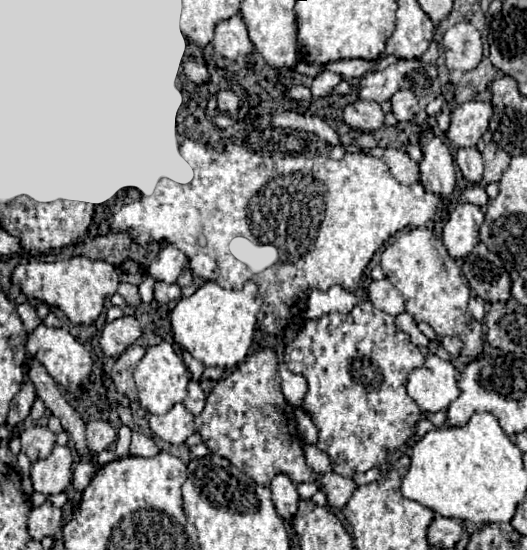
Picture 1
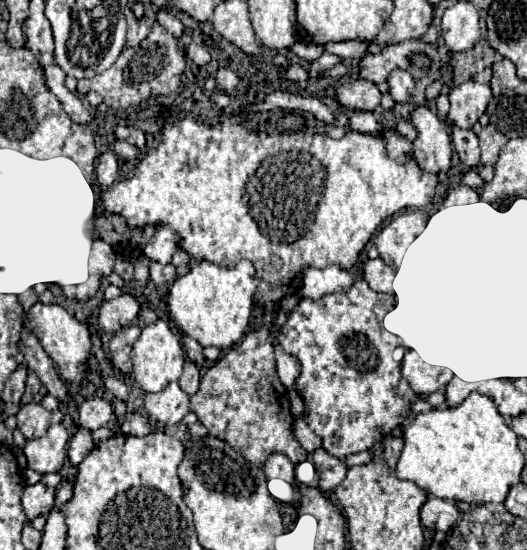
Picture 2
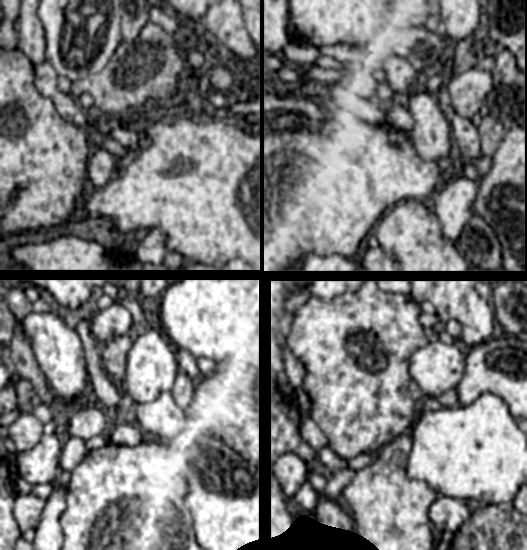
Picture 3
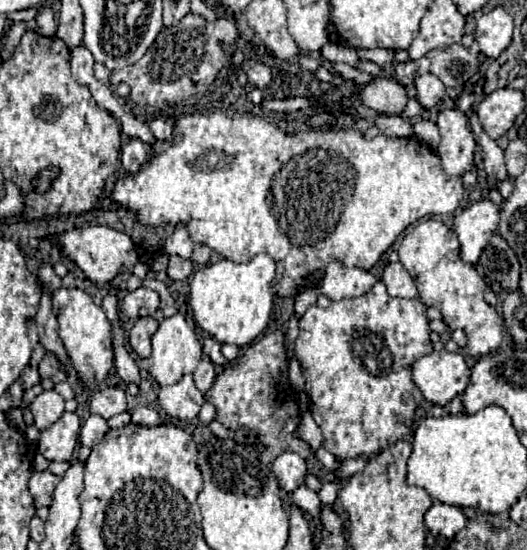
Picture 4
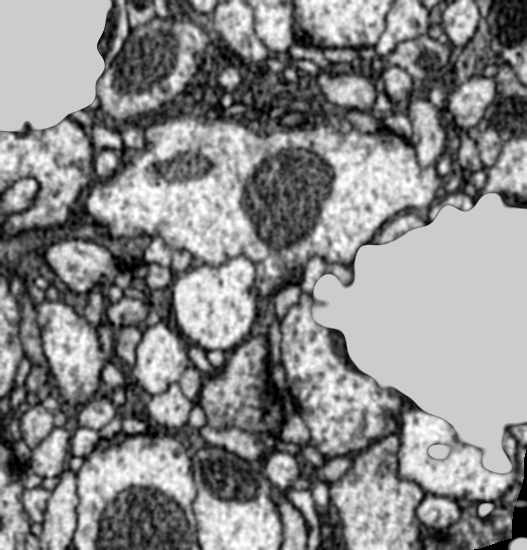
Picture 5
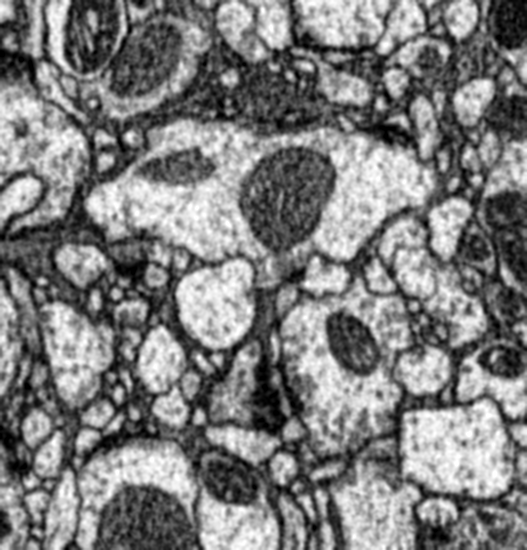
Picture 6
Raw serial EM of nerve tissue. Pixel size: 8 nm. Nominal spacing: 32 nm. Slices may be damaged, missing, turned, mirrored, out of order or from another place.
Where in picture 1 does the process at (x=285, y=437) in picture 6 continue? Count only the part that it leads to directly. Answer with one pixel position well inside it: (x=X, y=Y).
(x=321, y=463)

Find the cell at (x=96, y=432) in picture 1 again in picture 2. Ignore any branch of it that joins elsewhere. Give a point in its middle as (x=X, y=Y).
(x=95, y=413)

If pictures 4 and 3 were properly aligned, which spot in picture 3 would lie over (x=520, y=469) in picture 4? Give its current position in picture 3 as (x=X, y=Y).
(x=521, y=457)

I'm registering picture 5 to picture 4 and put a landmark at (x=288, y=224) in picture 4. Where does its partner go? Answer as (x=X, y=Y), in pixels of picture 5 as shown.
(x=265, y=226)

